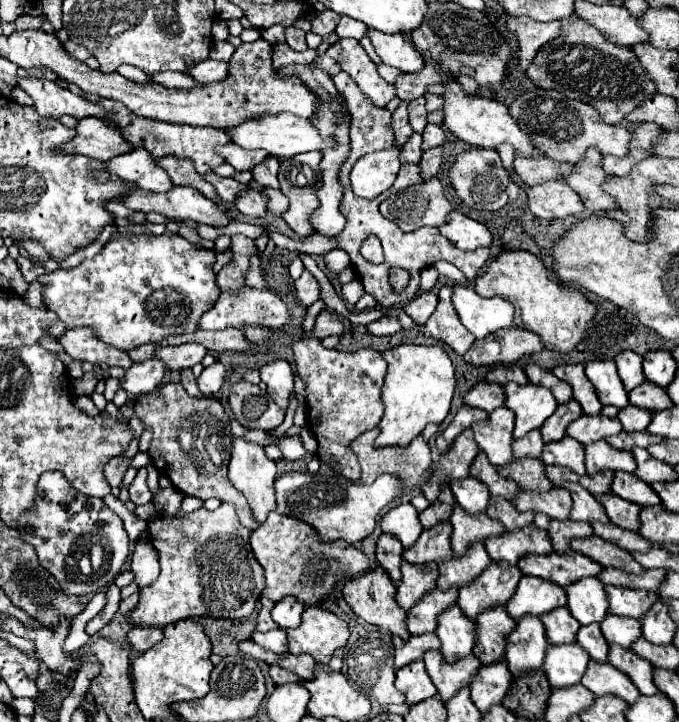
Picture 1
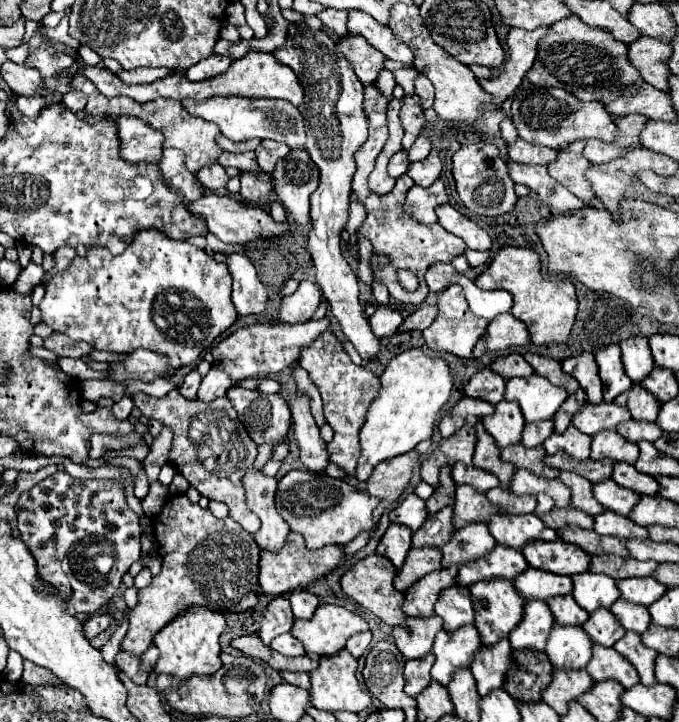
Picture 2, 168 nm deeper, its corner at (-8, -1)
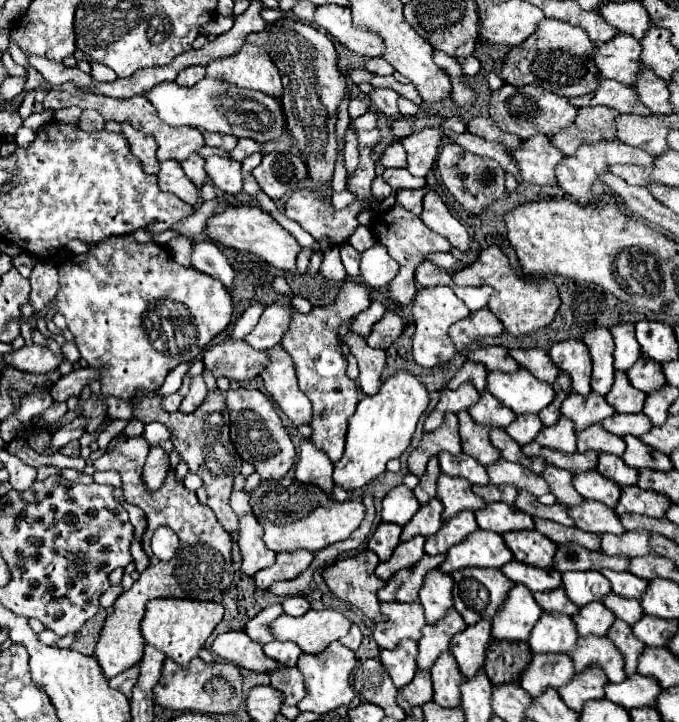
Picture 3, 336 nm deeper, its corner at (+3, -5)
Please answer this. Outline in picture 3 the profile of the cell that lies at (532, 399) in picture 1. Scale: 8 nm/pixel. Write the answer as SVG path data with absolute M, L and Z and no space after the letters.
M519 368L517 372L489 372L487 390L515 414L539 414L541 408L551 404L555 398L553 388L547 382L537 380L529 370Z

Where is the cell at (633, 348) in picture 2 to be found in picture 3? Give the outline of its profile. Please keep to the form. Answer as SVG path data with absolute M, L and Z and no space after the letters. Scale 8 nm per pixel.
M627 322L627 324L617 324L611 328L613 340L615 340L615 370L623 370L627 372L641 356L641 348L639 342L635 338L635 324Z

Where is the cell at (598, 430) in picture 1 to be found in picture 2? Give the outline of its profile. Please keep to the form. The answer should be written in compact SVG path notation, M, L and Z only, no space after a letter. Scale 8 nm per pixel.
M602 402L602 404L584 404L584 408L574 416L572 424L580 432L594 436L602 430L614 430L620 422L626 422L630 418L632 416L630 416L628 408L616 406L614 402L612 404Z

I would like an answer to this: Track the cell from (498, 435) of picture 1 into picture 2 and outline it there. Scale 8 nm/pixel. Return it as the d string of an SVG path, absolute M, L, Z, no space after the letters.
M502 400L496 404L496 412L492 416L482 418L486 432L496 440L496 446L502 450L510 444L520 442L520 434L524 430L524 418L518 404Z

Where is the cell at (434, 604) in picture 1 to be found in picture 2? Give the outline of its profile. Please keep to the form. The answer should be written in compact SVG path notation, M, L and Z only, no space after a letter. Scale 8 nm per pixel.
M442 568L432 576L424 576L424 580L420 580L420 584L412 588L412 592L404 594L404 604L402 604L404 612L414 618L434 616L434 604L438 602L442 590L456 584L456 574L458 568L448 568L448 570Z

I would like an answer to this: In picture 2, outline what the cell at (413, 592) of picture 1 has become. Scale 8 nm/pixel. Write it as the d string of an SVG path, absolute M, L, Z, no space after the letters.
M412 548L406 556L404 568L398 570L394 588L398 592L406 592L412 584L416 584L420 578L424 578L430 572L440 570L442 552L436 548Z

